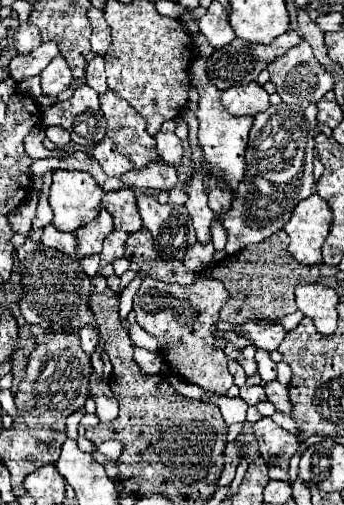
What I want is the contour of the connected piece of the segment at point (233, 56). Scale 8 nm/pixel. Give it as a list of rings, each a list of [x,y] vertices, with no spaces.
[[[287,31],[281,37],[277,37],[273,43],[269,45],[261,45],[261,43],[245,43],[241,39],[233,39],[229,45],[225,45],[223,49],[213,51],[213,55],[207,59],[207,75],[211,79],[211,83],[217,89],[229,89],[229,87],[239,87],[245,85],[249,81],[255,81],[257,75],[279,55],[283,55],[287,49],[295,47],[299,43],[299,35],[295,31]]]

